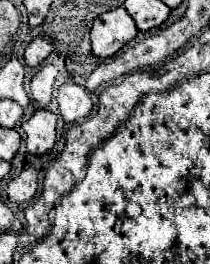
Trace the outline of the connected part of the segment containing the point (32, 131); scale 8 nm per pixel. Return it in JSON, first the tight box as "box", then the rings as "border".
{"box":[22,109,56,155],"border":[[[48,109],[36,111],[26,123],[22,123],[26,133],[26,149],[32,155],[42,155],[54,147],[56,141],[56,115]]]}

